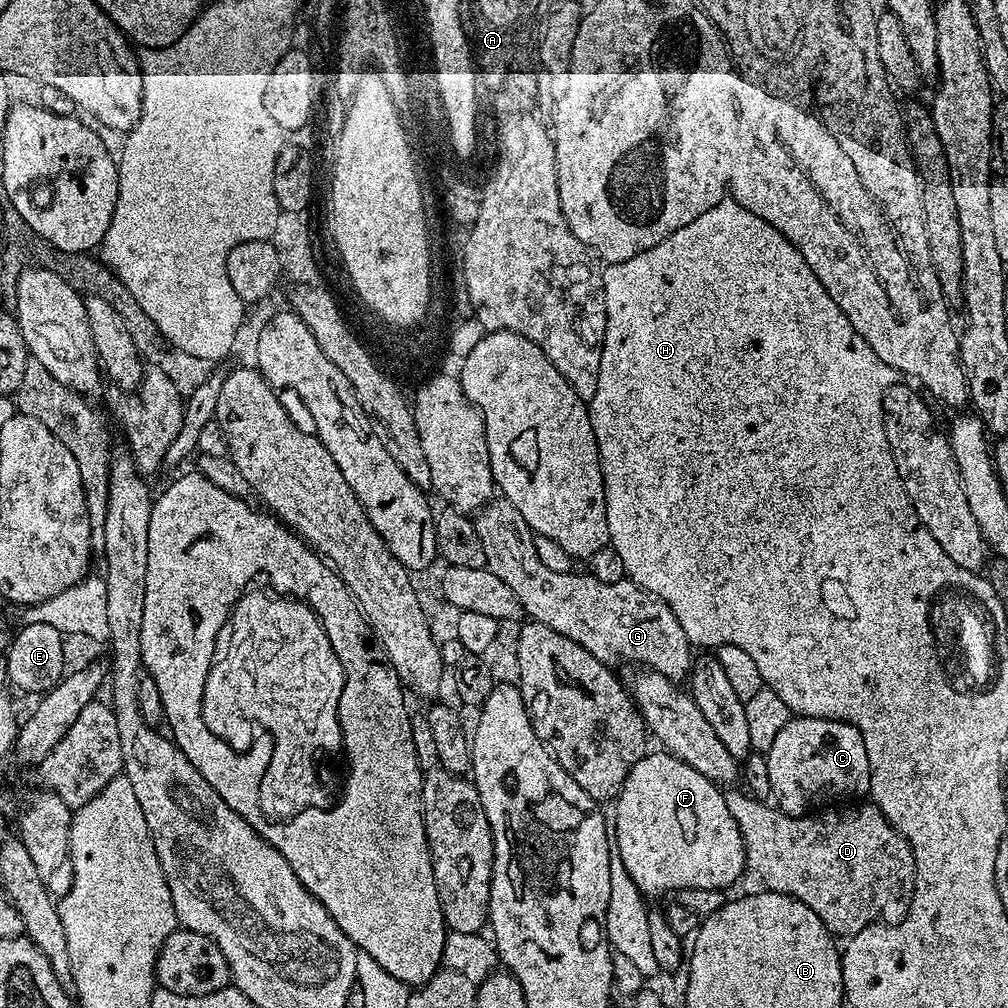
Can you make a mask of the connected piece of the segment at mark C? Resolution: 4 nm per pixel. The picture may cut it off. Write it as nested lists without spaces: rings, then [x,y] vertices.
[[[793,715],[786,726],[778,730],[778,738],[774,738],[774,746],[770,746],[766,759],[769,768],[768,788],[773,796],[771,799],[775,807],[787,816],[806,816],[821,806],[831,805],[828,804],[831,800],[852,795],[864,798],[870,793],[870,758],[866,754],[866,742],[862,742],[862,734],[854,725],[843,724],[840,720]]]

